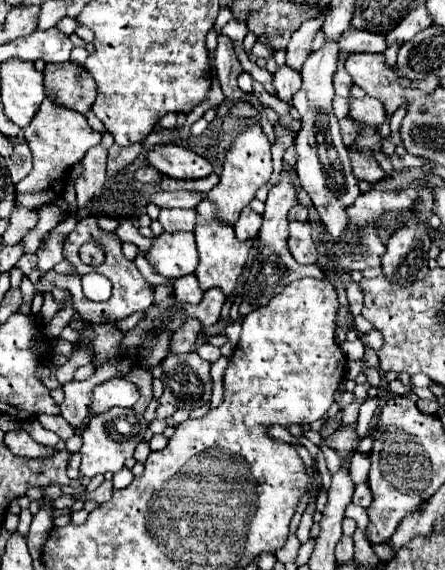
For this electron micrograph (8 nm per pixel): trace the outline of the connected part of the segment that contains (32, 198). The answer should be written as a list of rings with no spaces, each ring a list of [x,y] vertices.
[[[50,94],[44,98],[32,122],[24,128],[24,138],[32,150],[34,168],[24,180],[16,184],[16,204],[28,210],[38,210],[50,204],[54,196],[60,196],[64,192],[64,180],[66,180],[66,172],[70,172],[70,166],[78,164],[92,146],[100,144],[100,132],[88,126],[86,116],[56,104],[54,96]]]

